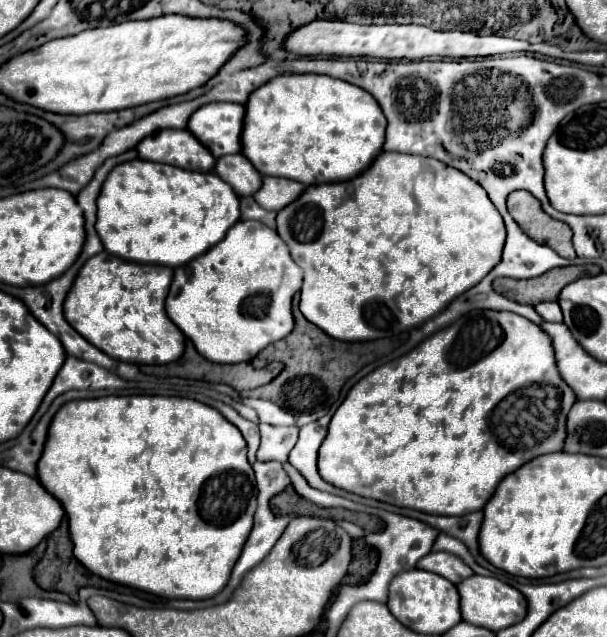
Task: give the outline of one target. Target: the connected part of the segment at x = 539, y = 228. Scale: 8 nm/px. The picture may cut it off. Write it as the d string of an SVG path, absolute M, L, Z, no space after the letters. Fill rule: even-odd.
M514 190L508 196L508 212L532 240L550 246L562 258L568 260L576 258L572 246L572 228L542 212L538 198L534 198L530 192Z

